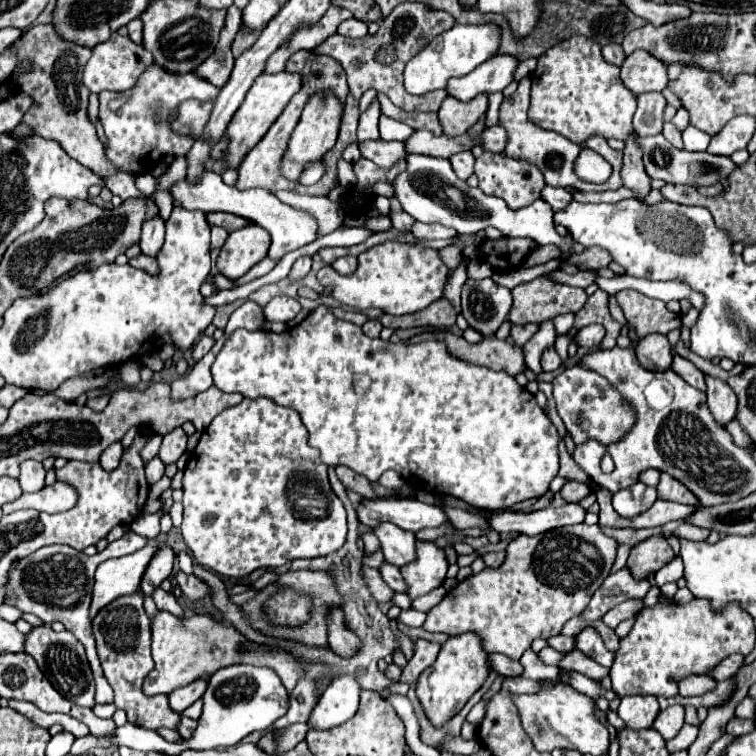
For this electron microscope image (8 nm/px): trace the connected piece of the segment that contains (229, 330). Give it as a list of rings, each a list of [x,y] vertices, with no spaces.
[[[247,300],[241,308],[237,308],[227,326],[225,326],[225,338],[229,338],[235,330],[239,328],[247,328],[247,330],[261,330],[265,324],[265,316],[261,314],[261,306],[253,300]]]

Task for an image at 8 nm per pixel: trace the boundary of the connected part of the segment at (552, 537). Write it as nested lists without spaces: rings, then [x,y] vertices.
[[[597,524],[565,526],[537,536],[521,534],[509,542],[507,556],[499,568],[485,568],[449,590],[447,596],[427,612],[423,628],[429,632],[445,632],[449,636],[473,632],[481,638],[485,652],[501,652],[513,660],[519,660],[535,638],[549,638],[559,634],[567,620],[579,616],[585,610],[593,592],[609,576],[609,570],[615,562],[615,548],[617,542],[605,536]]]

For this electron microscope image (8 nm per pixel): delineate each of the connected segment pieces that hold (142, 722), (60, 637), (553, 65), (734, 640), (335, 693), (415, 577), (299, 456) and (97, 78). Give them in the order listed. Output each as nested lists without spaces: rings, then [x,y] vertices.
[[[129,594],[113,600],[109,606],[101,608],[93,620],[93,636],[97,640],[97,652],[101,666],[105,670],[105,678],[115,690],[115,706],[127,712],[127,720],[135,726],[147,730],[171,728],[177,730],[177,722],[181,722],[181,714],[177,714],[169,706],[167,694],[155,694],[149,698],[141,694],[141,682],[145,674],[153,670],[151,658],[151,630],[149,630],[149,616],[143,610],[143,598],[139,594]]]
[[[47,624],[35,626],[35,628],[31,628],[29,634],[25,634],[25,652],[35,658],[41,672],[47,676],[47,680],[53,684],[53,688],[63,698],[67,698],[79,706],[87,706],[87,708],[95,706],[93,674],[91,674],[91,668],[89,668],[89,662],[87,662],[87,656],[85,656],[81,642],[71,632],[67,632],[67,630],[55,632]]]
[[[573,36],[549,48],[531,74],[529,120],[545,130],[563,134],[575,144],[591,136],[625,140],[633,134],[631,118],[635,114],[635,94],[625,90],[619,68],[605,62],[601,46],[585,36]]]
[[[693,598],[687,604],[661,604],[653,608],[643,608],[635,616],[631,632],[621,638],[621,646],[615,652],[615,662],[611,666],[611,682],[617,696],[629,694],[651,694],[651,696],[677,696],[677,682],[689,674],[709,674],[717,662],[723,662],[729,654],[747,656],[755,646],[755,626],[753,618],[729,602],[723,610],[715,612],[711,602],[705,598]]]
[[[353,676],[335,678],[321,694],[317,706],[311,710],[307,720],[309,728],[329,730],[353,718],[359,706],[359,692],[361,692],[361,686]]]
[[[417,542],[417,558],[409,566],[401,566],[401,576],[409,586],[407,596],[415,600],[443,584],[447,574],[447,558],[433,542]]]
[[[255,398],[255,400],[243,400],[241,404],[223,410],[221,414],[217,414],[213,418],[213,422],[205,428],[205,432],[199,438],[197,448],[193,450],[191,460],[187,462],[185,468],[185,476],[183,476],[183,524],[181,524],[181,534],[183,540],[187,544],[187,550],[193,554],[195,562],[203,564],[209,570],[215,570],[221,576],[231,576],[231,578],[245,578],[249,576],[253,570],[257,568],[279,568],[285,566],[291,560],[297,558],[317,558],[317,556],[327,556],[335,550],[339,550],[339,546],[343,546],[345,536],[347,536],[347,516],[345,516],[345,508],[343,502],[337,498],[337,494],[333,492],[329,478],[327,478],[327,466],[319,462],[317,450],[313,450],[309,446],[309,434],[301,422],[301,416],[295,414],[295,410],[289,410],[285,406],[277,406],[273,400],[269,398]]]
[[[113,34],[107,42],[97,44],[97,48],[93,48],[93,56],[89,58],[89,62],[85,64],[83,70],[83,84],[91,90],[91,92],[103,92],[103,90],[129,90],[135,86],[139,74],[153,62],[151,54],[141,46],[135,44],[129,36],[121,36],[121,34]]]

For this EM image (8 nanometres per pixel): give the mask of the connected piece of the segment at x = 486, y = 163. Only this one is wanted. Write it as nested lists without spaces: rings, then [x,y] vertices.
[[[483,152],[477,162],[475,162],[475,174],[479,178],[479,188],[485,194],[491,196],[499,196],[507,202],[509,208],[517,210],[523,206],[533,204],[535,200],[541,198],[541,190],[545,188],[545,180],[541,178],[541,172],[537,170],[537,166],[521,162],[521,160],[513,160],[507,158],[503,154],[491,154],[491,152]]]

